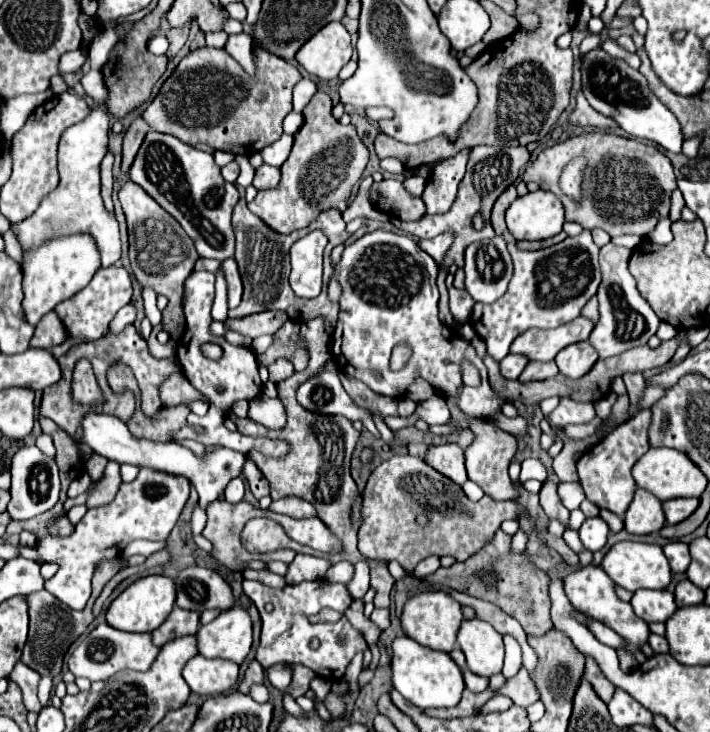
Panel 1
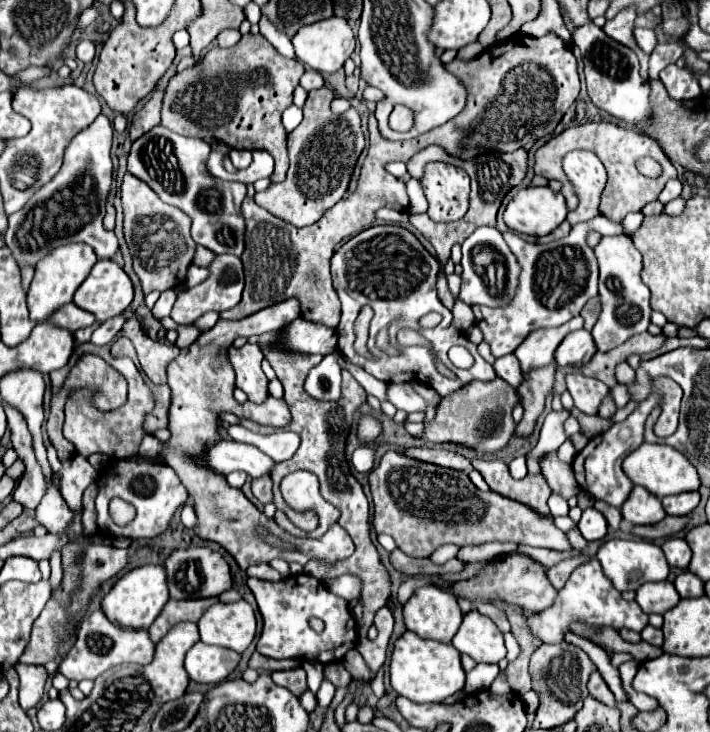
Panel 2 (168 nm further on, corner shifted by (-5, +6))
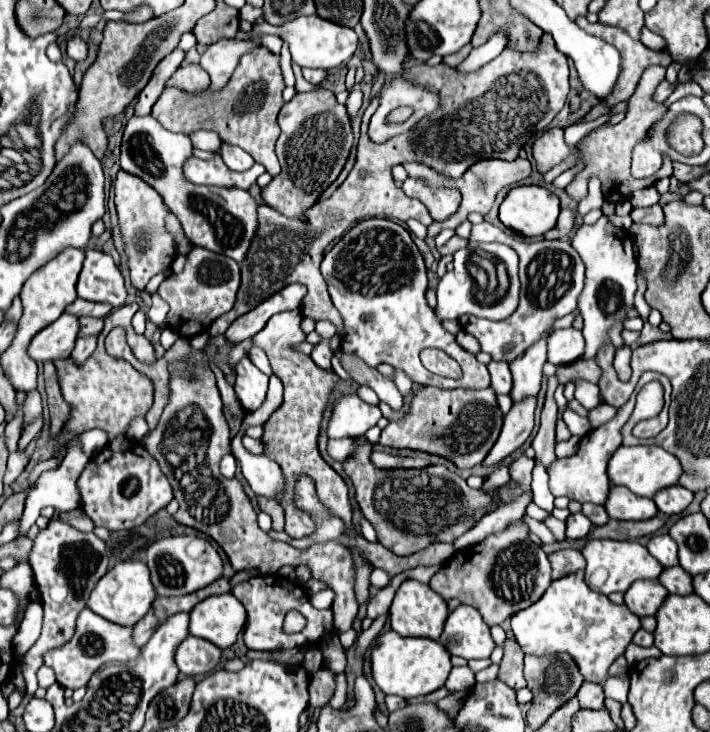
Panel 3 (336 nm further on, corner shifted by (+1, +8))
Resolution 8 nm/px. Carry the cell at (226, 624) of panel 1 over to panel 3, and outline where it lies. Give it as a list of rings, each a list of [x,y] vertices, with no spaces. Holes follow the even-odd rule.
[[[233,594],[209,596],[197,604],[189,616],[189,634],[211,640],[219,648],[235,644],[247,620],[243,604]]]

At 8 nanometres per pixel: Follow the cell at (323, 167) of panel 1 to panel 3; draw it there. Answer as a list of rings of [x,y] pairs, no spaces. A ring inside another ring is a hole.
[[[319,88],[315,92],[297,94],[287,102],[279,112],[279,126],[281,136],[277,140],[277,158],[281,162],[281,174],[263,188],[263,200],[281,214],[303,220],[305,210],[317,202],[349,158],[353,146],[351,122],[349,116],[345,116],[345,106],[335,100],[335,94]]]

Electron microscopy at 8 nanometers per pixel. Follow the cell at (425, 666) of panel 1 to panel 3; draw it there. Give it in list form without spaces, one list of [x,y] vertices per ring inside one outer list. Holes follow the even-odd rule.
[[[389,630],[377,636],[377,642],[371,650],[371,674],[375,684],[385,694],[395,694],[401,698],[431,694],[437,688],[445,686],[449,672],[449,652],[431,638],[401,638],[397,632]]]

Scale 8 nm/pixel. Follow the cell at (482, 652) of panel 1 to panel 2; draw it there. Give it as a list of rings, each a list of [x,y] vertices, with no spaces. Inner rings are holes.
[[[477,610],[465,614],[459,632],[453,638],[453,646],[461,654],[469,654],[475,662],[497,664],[505,658],[503,632],[495,622]]]

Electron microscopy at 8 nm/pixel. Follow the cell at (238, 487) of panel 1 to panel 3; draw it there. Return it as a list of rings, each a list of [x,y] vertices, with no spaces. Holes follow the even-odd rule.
[[[225,454],[223,458],[221,458],[221,474],[223,476],[227,476],[227,478],[233,478],[235,476],[235,470],[237,470],[237,462],[235,462],[235,458],[231,456],[231,454]]]

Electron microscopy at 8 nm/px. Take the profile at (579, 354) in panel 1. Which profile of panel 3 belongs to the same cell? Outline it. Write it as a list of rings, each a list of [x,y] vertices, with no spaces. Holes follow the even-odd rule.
[[[565,328],[565,330],[553,330],[547,336],[547,360],[555,366],[565,366],[575,362],[583,356],[585,340],[581,330]]]

